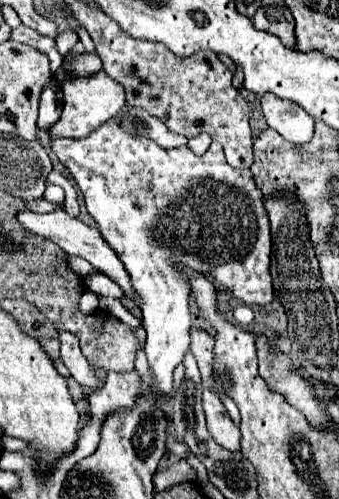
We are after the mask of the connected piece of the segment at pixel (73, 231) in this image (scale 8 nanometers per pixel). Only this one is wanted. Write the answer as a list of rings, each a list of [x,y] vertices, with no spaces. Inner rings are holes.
[[[56,208],[54,212],[50,214],[36,214],[36,212],[30,212],[30,210],[22,210],[16,214],[16,220],[20,222],[20,226],[28,232],[32,232],[34,236],[42,236],[46,240],[52,240],[54,244],[58,244],[66,254],[72,254],[72,256],[80,256],[84,260],[88,260],[94,268],[98,268],[100,272],[104,272],[108,278],[112,278],[122,290],[126,296],[132,294],[132,286],[130,286],[130,276],[128,272],[124,270],[124,266],[120,264],[116,252],[106,244],[106,240],[102,238],[102,234],[92,228],[92,226],[86,226],[84,222],[76,220],[76,218],[70,218],[62,208]]]

